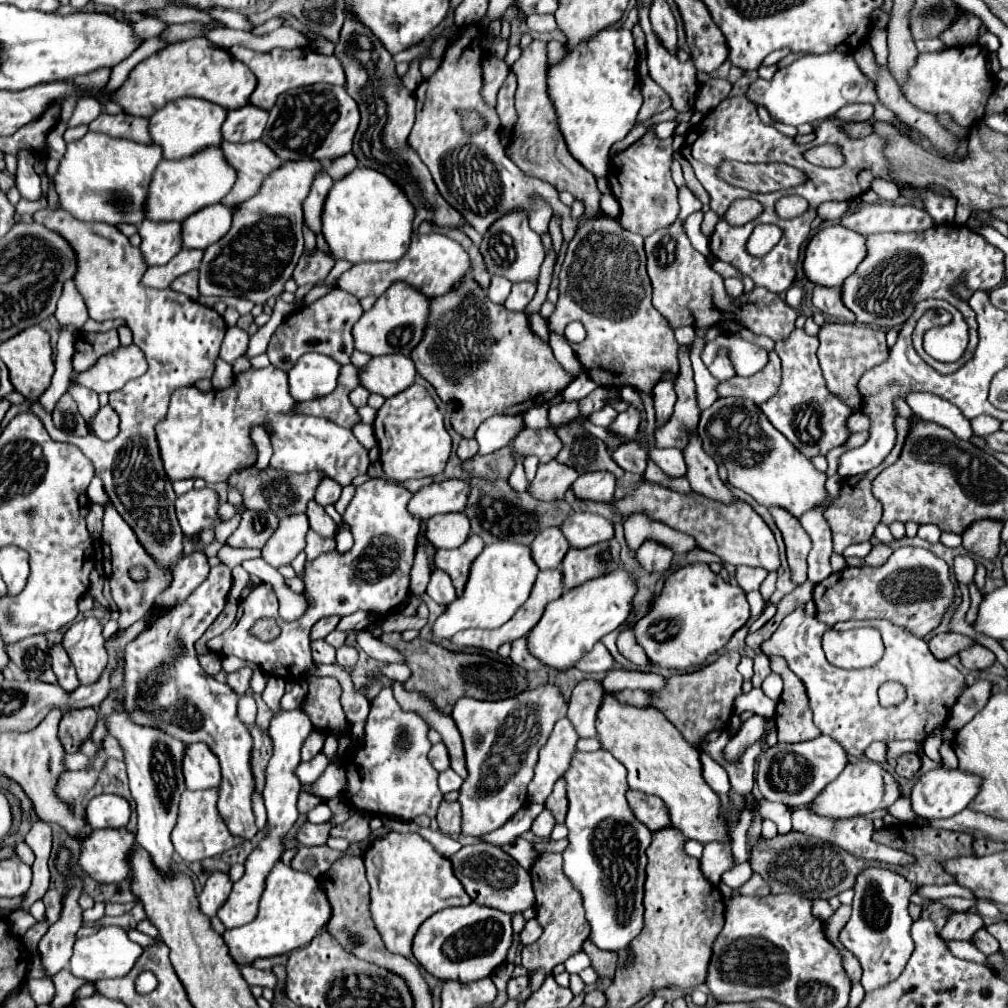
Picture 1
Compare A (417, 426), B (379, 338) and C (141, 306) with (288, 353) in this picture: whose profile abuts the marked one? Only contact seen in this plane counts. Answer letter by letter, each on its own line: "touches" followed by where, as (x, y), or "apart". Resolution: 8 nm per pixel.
A: apart
B: touches (352, 328)
C: apart

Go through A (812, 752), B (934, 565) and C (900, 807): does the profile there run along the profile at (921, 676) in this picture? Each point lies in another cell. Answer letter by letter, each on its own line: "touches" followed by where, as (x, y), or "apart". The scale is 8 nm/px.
A: touches (839, 744)
B: touches (882, 619)
C: apart

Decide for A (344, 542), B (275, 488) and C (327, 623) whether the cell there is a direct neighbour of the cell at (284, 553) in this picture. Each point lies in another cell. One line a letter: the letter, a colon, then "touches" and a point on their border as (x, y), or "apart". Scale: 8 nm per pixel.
A: apart
B: touches (290, 514)
C: apart

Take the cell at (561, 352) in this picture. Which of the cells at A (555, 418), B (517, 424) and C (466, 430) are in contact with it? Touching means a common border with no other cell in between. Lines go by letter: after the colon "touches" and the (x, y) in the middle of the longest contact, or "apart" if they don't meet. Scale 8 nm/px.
A: apart
B: apart
C: touches (559, 361)

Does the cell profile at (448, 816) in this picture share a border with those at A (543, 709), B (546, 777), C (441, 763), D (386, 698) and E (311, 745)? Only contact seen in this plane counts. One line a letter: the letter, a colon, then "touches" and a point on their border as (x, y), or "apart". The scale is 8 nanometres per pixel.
A: touches (460, 816)
B: apart
C: apart
D: touches (438, 808)
E: apart

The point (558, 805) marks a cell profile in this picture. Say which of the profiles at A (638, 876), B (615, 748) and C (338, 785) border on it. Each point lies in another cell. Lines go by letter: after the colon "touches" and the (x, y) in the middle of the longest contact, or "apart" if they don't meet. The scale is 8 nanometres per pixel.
A: touches (567, 798)
B: apart
C: apart

